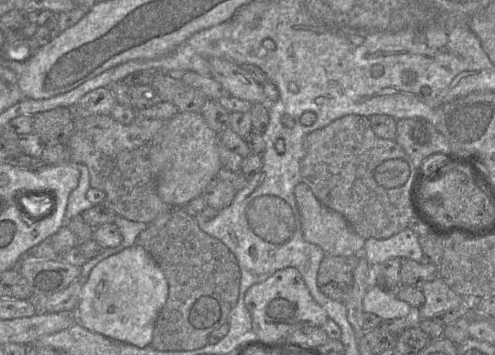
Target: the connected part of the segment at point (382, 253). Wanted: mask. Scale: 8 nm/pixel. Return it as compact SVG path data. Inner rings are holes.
M405 228L387 239L366 239L363 256L371 266L378 266L391 258L425 261L418 236L409 228Z

